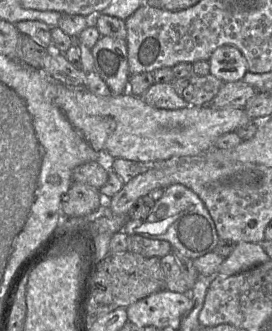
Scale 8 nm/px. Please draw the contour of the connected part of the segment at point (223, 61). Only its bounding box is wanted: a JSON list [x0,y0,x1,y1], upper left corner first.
[210,45,248,83]

